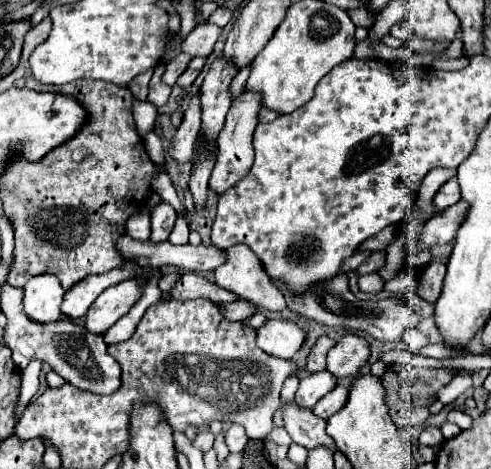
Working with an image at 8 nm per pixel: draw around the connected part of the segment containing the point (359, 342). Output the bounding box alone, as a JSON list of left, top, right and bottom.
[328,334,370,378]

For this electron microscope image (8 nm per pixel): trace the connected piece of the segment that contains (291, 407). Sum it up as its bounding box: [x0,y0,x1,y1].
[282,402,336,450]

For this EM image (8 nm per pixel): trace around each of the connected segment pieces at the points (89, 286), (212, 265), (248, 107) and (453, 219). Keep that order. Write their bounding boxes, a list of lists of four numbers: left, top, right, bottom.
[[62,261,136,320],[116,234,226,272],[210,90,262,194],[418,200,468,252]]

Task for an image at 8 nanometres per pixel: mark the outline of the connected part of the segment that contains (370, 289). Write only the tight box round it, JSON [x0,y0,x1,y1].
[358,272,385,293]

